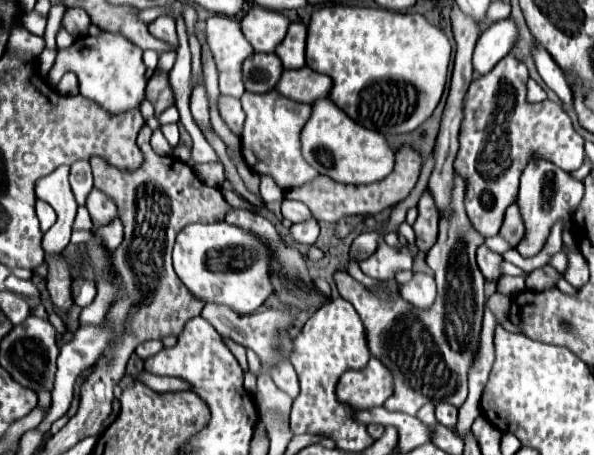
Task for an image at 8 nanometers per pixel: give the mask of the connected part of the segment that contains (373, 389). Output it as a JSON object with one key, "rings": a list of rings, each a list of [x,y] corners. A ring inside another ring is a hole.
{"rings":[[[373,357],[365,371],[347,371],[339,379],[337,395],[355,409],[379,407],[391,397],[391,371]]]}

